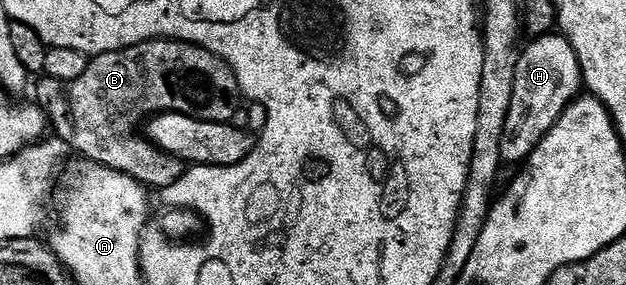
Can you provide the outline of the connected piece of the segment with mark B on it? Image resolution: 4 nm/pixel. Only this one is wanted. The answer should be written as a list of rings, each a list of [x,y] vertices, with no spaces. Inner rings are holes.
[[[156,38],[123,50],[91,57],[88,68],[84,68],[84,76],[69,84],[60,80],[42,80],[38,86],[36,102],[46,115],[52,130],[76,153],[83,154],[87,163],[124,172],[124,176],[132,176],[132,180],[140,185],[160,192],[180,180],[184,163],[154,145],[149,137],[142,135],[141,138],[138,135],[138,125],[142,121],[143,125],[155,114],[187,114],[205,122],[233,123],[237,119],[234,117],[238,114],[238,100],[240,101],[240,91],[237,78],[229,64],[223,62],[220,56],[191,42]]]

